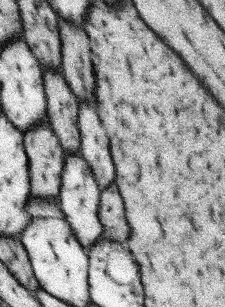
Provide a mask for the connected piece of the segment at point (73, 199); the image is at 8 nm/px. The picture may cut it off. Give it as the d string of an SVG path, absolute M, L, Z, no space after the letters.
M64 152L64 167L58 200L73 235L86 250L93 246L103 234L103 226L98 216L101 191L87 161L81 157L80 152Z

